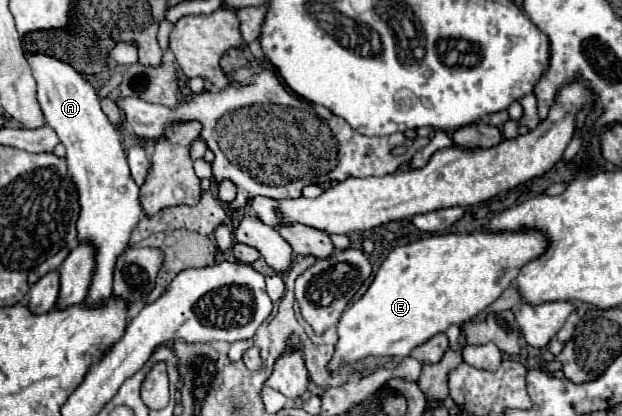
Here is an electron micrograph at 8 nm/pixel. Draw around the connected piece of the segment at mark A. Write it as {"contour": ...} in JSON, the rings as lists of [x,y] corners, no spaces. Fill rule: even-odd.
{"contour":[[[46,55],[28,57],[32,75],[36,79],[38,101],[46,123],[58,133],[60,141],[66,145],[68,173],[76,181],[80,193],[80,217],[76,223],[78,239],[92,241],[96,245],[96,271],[86,295],[90,305],[100,305],[112,295],[112,271],[118,255],[128,247],[128,237],[136,227],[142,203],[138,199],[138,185],[134,183],[128,161],[122,155],[122,143],[116,127],[104,117],[96,89],[90,81],[76,73],[70,65],[56,61]]]}

